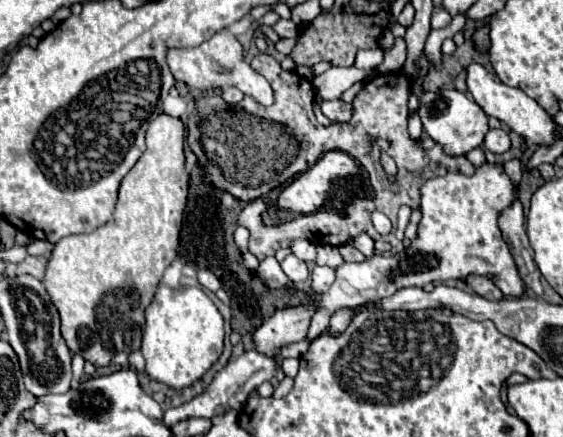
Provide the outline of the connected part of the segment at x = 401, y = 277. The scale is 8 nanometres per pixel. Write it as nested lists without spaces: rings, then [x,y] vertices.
[[[487,161],[481,167],[477,167],[473,175],[449,171],[443,177],[429,179],[421,187],[423,217],[417,225],[417,237],[411,241],[411,255],[407,253],[403,253],[403,257],[401,255],[373,255],[363,263],[345,263],[343,267],[337,267],[335,283],[319,297],[319,311],[311,319],[307,341],[313,341],[317,335],[323,333],[323,329],[329,323],[329,317],[337,313],[337,309],[359,307],[363,303],[377,303],[385,297],[393,297],[393,293],[397,293],[403,287],[423,287],[435,281],[465,281],[465,277],[469,275],[479,275],[479,277],[493,277],[493,283],[503,291],[505,297],[523,297],[525,283],[521,281],[513,253],[509,245],[503,241],[501,229],[497,225],[499,215],[505,209],[509,209],[513,201],[517,199],[519,199],[519,187],[511,181],[511,177],[505,173],[501,163]]]

